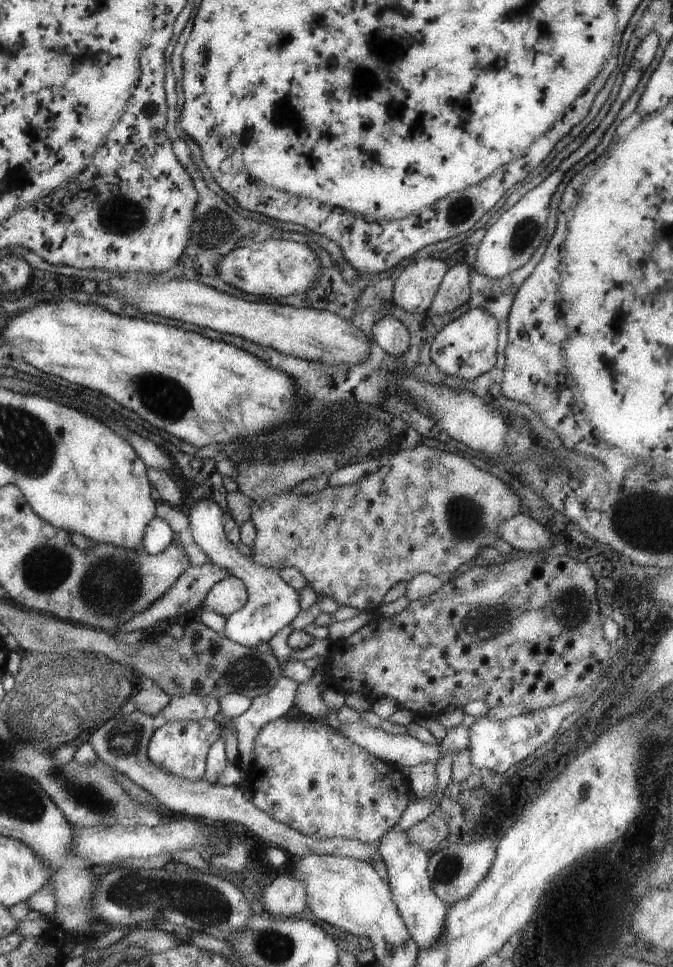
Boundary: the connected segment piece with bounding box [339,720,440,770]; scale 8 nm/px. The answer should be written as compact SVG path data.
M364 720L352 724L339 723L339 732L374 757L394 764L403 770L421 764L434 766L440 757L438 740L433 746L426 746L410 735L386 734L381 728L373 728Z

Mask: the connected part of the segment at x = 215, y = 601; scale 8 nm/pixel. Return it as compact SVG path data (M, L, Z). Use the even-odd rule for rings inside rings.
M229 575L212 586L203 599L202 608L213 610L227 618L231 613L238 611L245 600L245 582Z

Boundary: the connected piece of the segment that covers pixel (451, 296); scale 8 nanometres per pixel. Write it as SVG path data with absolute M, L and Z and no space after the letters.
M456 263L447 269L425 312L427 316L447 314L469 300L470 270L471 268L463 263Z

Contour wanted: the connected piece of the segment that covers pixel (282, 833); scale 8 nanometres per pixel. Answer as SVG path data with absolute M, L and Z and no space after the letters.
M139 711L122 715L115 713L95 730L87 739L96 758L107 763L114 771L123 774L135 784L156 798L156 800L177 814L185 814L196 820L210 818L217 825L224 822L241 824L253 832L254 836L270 847L283 849L292 859L304 857L311 853L316 855L335 855L351 857L370 862L378 856L378 847L367 843L360 843L351 839L318 839L306 837L295 832L291 827L273 820L268 814L253 806L246 792L236 786L210 785L207 781L192 781L169 775L148 762L146 746L156 729L156 718Z

